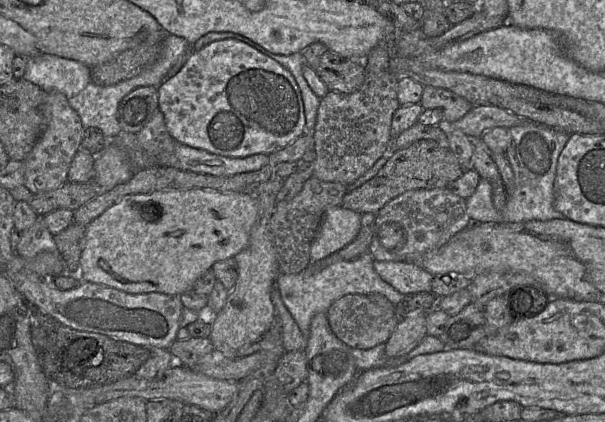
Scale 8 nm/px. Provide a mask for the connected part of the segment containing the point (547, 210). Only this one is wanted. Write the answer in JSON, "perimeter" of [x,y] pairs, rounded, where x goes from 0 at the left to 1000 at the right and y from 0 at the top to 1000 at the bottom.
{"perimeter":[[[884,289],[848,299],[841,303],[841,313],[845,334],[836,358],[836,372],[850,408],[848,453],[838,467],[835,491],[821,498],[813,479],[810,434],[795,424],[785,455],[770,472],[772,505],[780,528],[853,528],[932,517],[916,493],[916,431],[922,374],[937,341],[942,318]]]}

